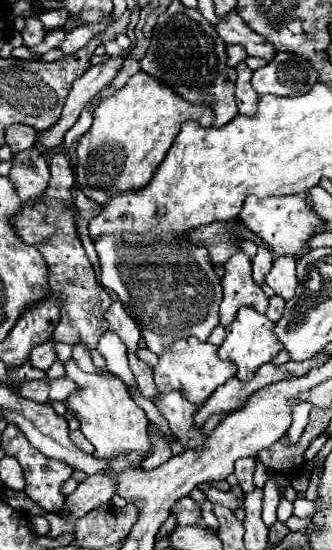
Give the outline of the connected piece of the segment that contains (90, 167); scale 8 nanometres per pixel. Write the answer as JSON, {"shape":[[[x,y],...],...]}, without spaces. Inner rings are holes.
{"shape":[[[144,71],[128,79],[128,83],[104,99],[94,109],[92,127],[80,137],[76,147],[76,183],[92,201],[104,205],[116,193],[144,189],[164,161],[184,121],[196,121],[210,127],[214,113],[206,105],[190,105],[172,93],[160,81],[152,81]]]}

